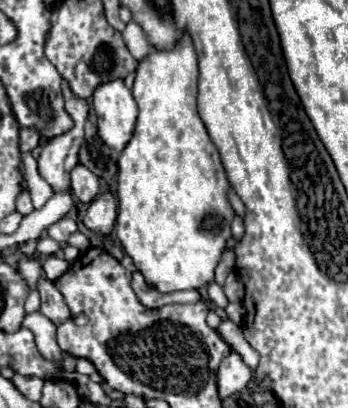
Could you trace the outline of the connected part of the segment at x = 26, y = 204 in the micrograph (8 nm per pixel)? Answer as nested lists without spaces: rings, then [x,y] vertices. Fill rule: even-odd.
[[[22,179],[20,187],[22,187],[22,191],[20,191],[18,199],[16,199],[16,209],[22,215],[28,215],[28,213],[34,211],[34,207],[32,207],[32,199],[30,199],[30,191],[28,191],[28,185],[26,185],[26,179]]]

